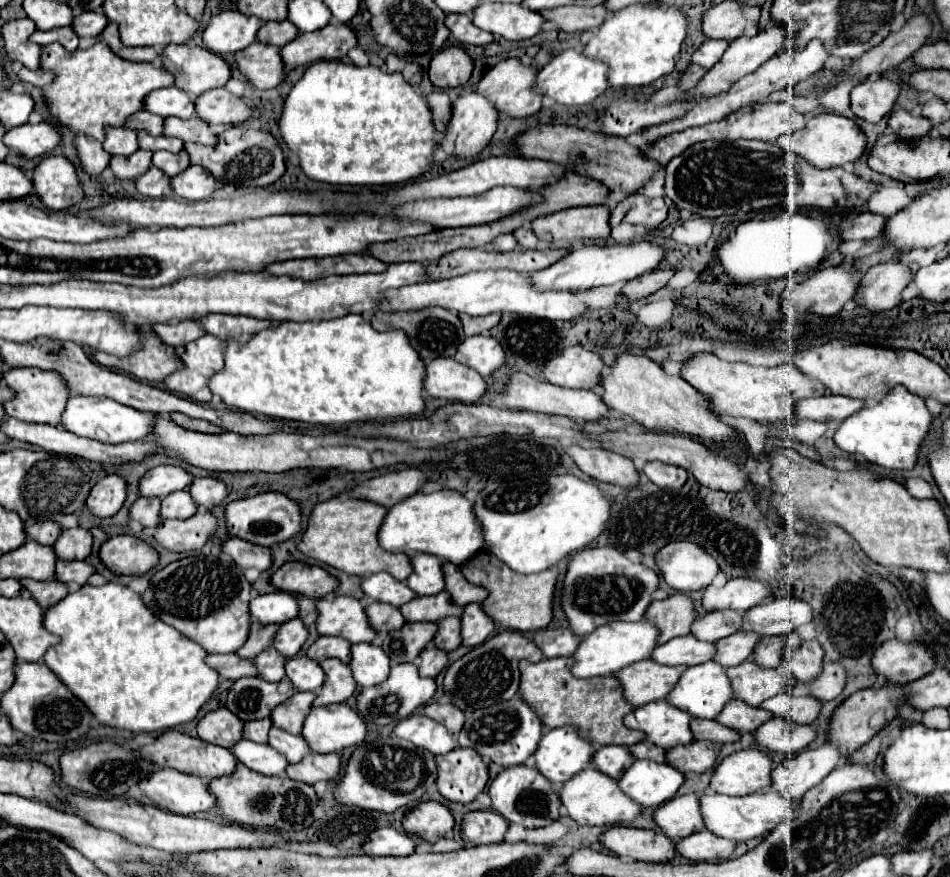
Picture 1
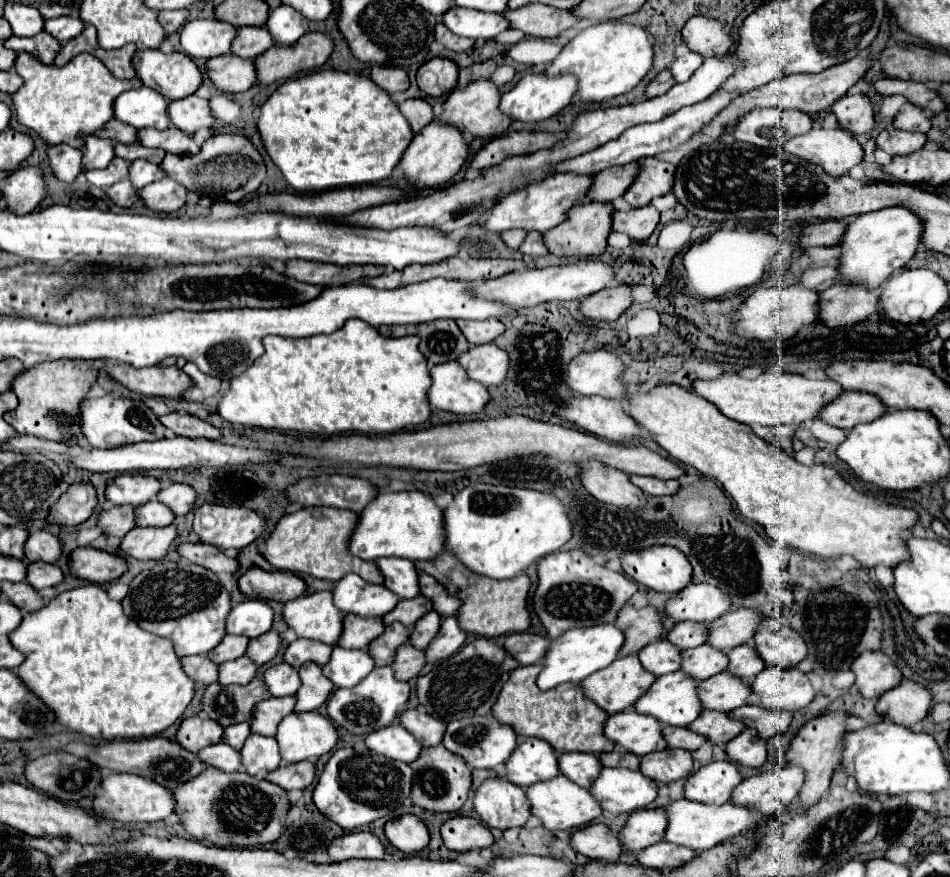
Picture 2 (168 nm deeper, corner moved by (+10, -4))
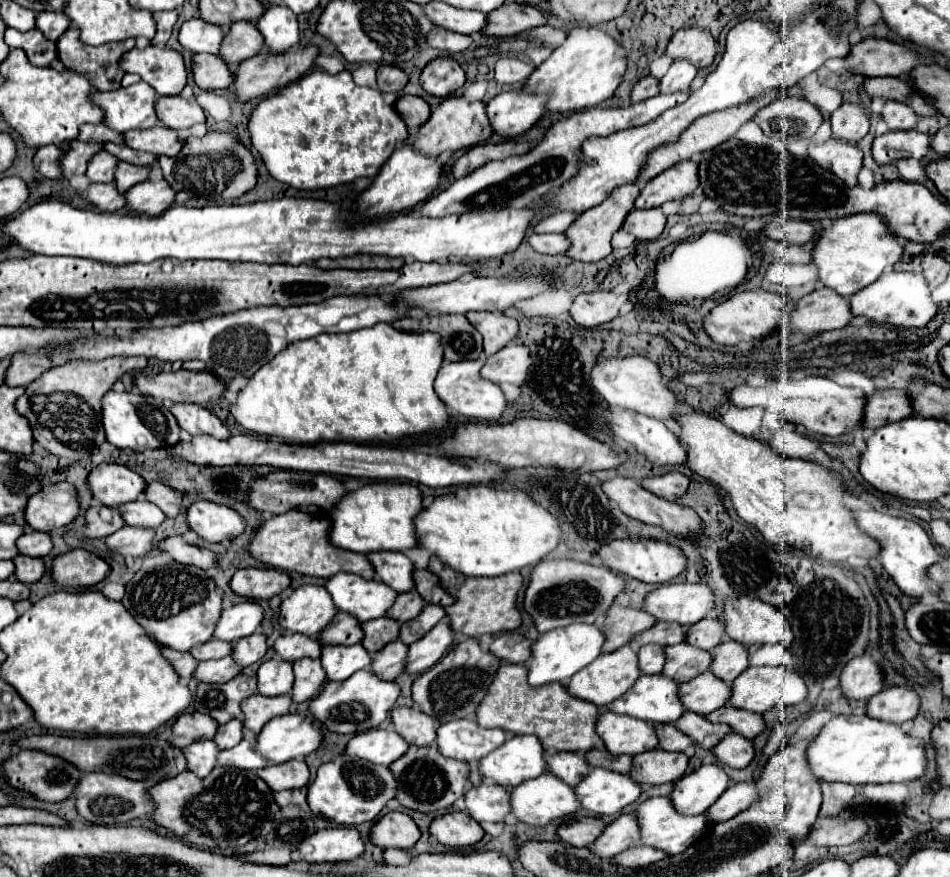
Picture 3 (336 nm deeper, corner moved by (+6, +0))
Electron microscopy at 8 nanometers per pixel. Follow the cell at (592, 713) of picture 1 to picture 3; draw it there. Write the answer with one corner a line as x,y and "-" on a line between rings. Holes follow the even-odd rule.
502,664
476,708
476,722
482,728
502,728
512,734
534,734
546,752
588,752
602,748
602,740
594,732
596,718
598,708
586,700
570,696
560,682
538,688
526,684
524,664

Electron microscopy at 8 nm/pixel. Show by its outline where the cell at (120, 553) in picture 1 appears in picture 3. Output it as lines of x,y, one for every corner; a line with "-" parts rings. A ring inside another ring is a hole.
70,550
54,558
52,580
64,588
90,588
102,582
110,566
92,552

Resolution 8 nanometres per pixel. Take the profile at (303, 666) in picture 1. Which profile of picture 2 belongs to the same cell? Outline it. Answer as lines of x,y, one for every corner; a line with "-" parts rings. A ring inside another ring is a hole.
286,662
270,666
264,672
264,680
272,696
294,696
302,684
298,670

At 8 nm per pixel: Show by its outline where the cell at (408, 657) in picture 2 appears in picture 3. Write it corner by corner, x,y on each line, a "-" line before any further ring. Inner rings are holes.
400,640
386,644
382,650
378,650
372,658
372,672
380,680
394,680
398,674
404,672
404,660
406,660
408,646

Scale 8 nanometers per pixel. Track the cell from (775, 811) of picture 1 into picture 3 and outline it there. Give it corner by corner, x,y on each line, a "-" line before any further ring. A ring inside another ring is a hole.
648,798
646,802
642,802
634,810
634,816
636,816
636,822
638,822
638,830
640,830
640,844
650,846
650,848
658,848
658,850
666,852
668,856
684,852
710,826
708,820
706,820
706,814
682,816
682,814
674,812
670,798

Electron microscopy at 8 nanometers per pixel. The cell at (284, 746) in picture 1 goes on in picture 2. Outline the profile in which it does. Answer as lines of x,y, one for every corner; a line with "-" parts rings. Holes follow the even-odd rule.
250,734
250,740
246,740
242,752
242,764
246,764
246,772
256,774
258,770
276,770
282,762
280,746
274,738

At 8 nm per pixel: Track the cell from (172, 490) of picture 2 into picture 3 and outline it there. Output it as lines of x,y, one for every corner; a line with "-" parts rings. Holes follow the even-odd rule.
148,482
144,488
144,498
152,504
156,504
166,518
176,518
182,504
182,494
164,486
162,482

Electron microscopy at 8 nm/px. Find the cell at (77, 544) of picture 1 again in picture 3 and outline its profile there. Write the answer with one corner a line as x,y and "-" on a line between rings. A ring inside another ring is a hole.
46,532
22,534
16,544
18,544
20,554
32,556
32,558
44,558
52,550
52,540
50,540
50,534
46,534

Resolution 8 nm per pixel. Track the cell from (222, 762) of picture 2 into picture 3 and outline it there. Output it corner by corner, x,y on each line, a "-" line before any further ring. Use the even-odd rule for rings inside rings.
200,740
186,746
182,752
186,758
186,770
194,772
198,778
204,778
216,766
216,754
220,748
212,740

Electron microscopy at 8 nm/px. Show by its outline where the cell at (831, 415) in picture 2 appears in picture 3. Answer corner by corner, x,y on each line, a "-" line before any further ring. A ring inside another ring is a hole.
880,390
868,396
864,412
864,428
880,428
888,422
910,418
914,414
912,398
906,390

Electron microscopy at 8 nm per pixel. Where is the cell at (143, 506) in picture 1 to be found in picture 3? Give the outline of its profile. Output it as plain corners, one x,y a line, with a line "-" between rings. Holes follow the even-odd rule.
90,506
86,510
86,530
88,538
106,538
124,526
124,520
118,516
118,510
108,506

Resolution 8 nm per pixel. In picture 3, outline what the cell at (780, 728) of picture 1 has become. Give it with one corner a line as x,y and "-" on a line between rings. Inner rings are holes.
730,732
728,736
724,736
712,748
712,754
724,766
730,766
730,768
746,768
750,764
750,760
754,758
754,746
744,736
738,736
738,734

